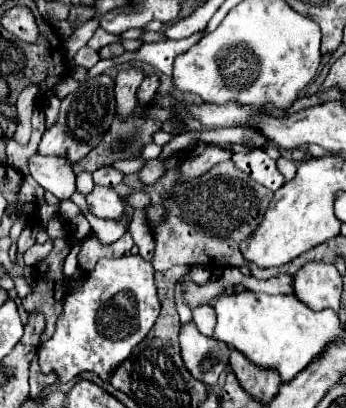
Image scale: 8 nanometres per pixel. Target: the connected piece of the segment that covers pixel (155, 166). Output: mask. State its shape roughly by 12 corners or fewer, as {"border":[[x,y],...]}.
{"border":[[152,159],[138,175],[154,183],[164,173],[164,161]]}

